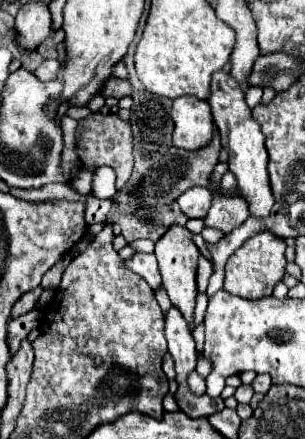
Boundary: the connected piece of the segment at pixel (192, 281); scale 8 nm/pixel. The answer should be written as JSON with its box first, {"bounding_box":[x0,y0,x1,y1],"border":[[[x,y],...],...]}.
{"bounding_box":[155,226,199,328],"border":[[[171,226],[167,234],[155,244],[155,256],[159,260],[159,270],[163,276],[163,286],[173,302],[187,320],[189,328],[195,328],[195,298],[197,298],[197,262],[199,262],[199,248],[193,242],[193,234],[185,226]]]}

